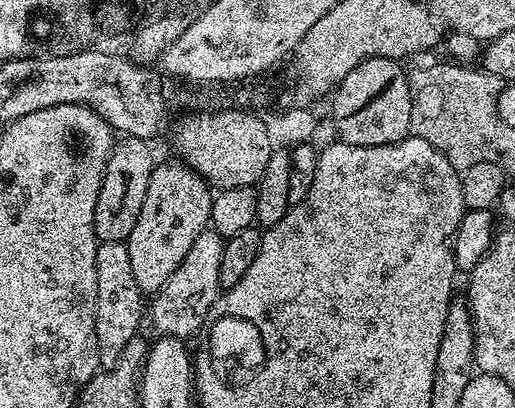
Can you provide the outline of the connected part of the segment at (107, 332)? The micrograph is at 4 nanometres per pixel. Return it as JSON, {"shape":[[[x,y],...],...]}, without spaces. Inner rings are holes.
{"shape":[[[102,241],[95,255],[95,279],[97,302],[95,303],[95,335],[97,336],[97,360],[108,367],[119,359],[119,351],[127,339],[138,336],[141,325],[141,288],[131,272],[131,257],[127,255],[124,241]]]}

